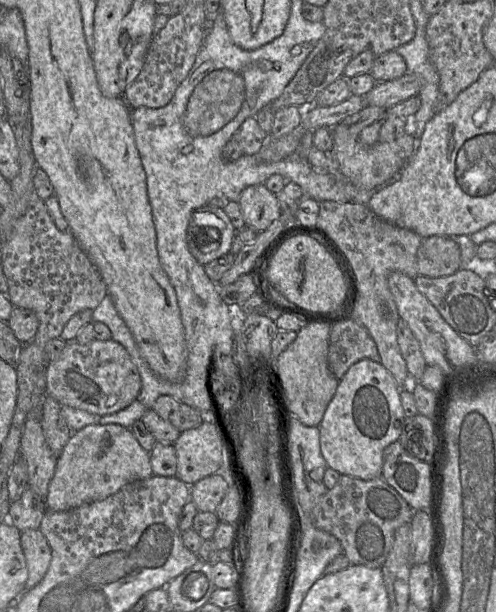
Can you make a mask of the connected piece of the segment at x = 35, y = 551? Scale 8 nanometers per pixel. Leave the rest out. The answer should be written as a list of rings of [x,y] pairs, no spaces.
[[[39,528],[21,532],[21,546],[28,569],[24,590],[27,592],[44,578],[51,562],[52,551]]]

